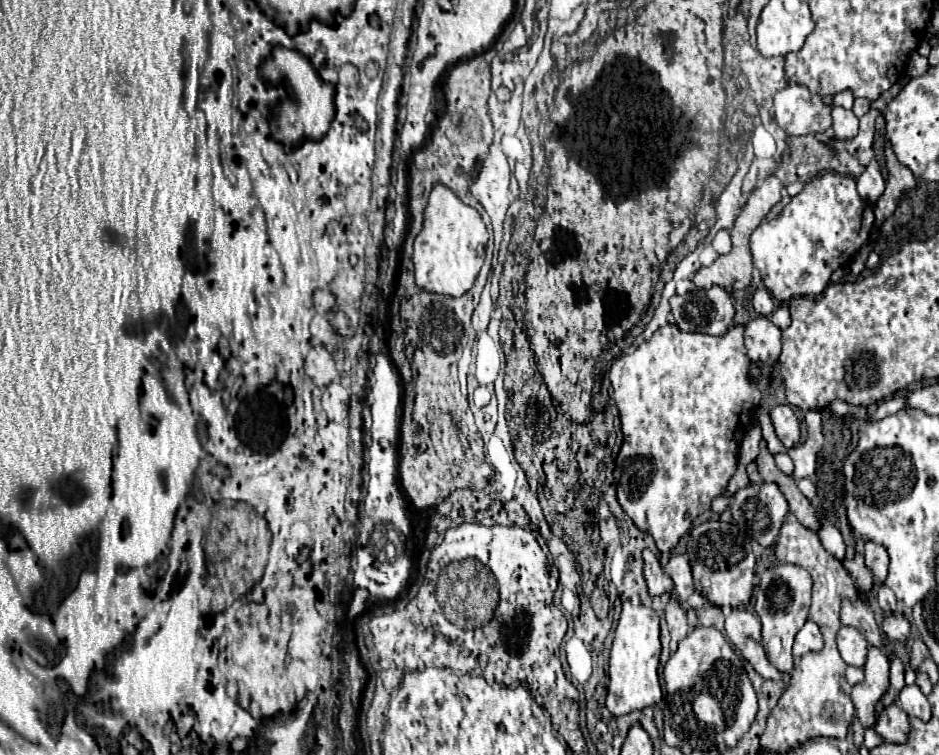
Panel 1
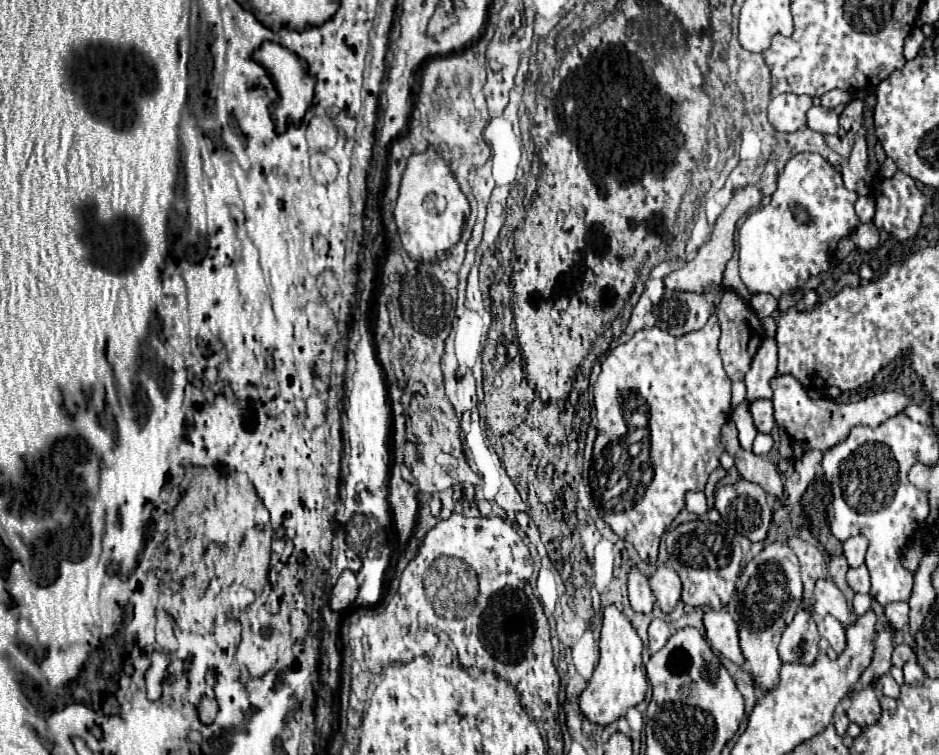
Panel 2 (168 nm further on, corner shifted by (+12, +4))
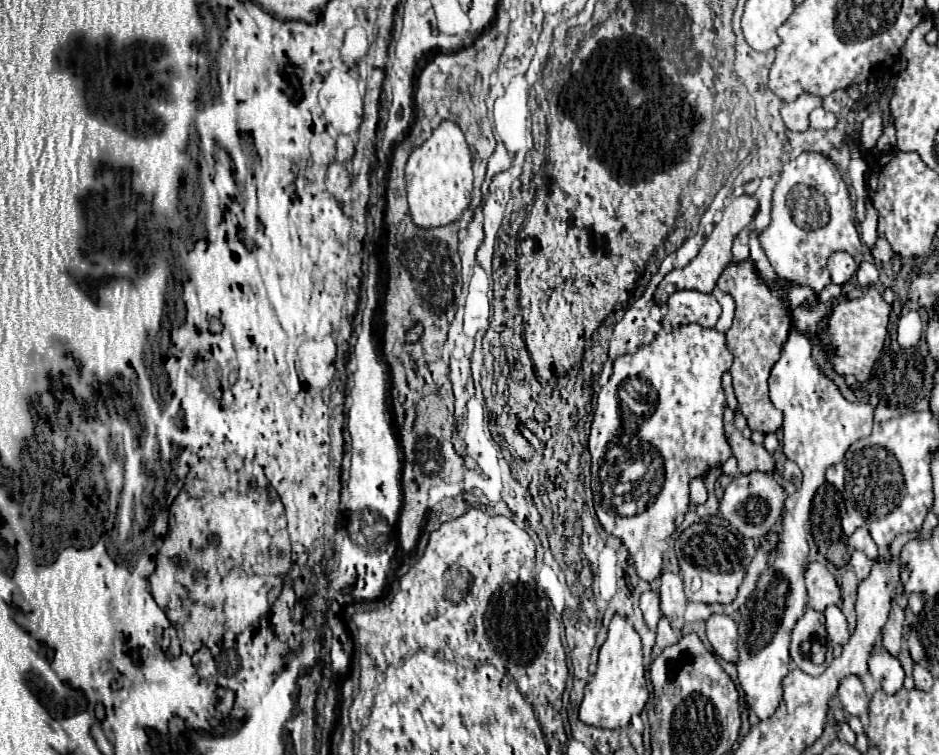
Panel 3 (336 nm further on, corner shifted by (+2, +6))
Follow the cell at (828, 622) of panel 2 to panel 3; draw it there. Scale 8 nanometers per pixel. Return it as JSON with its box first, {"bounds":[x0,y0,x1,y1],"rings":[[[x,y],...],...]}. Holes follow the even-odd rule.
{"bounds":[823,605,851,645],"rings":[[[829,605],[823,613],[825,613],[825,627],[827,627],[827,633],[829,633],[831,641],[839,643],[839,645],[845,645],[849,641],[851,633],[847,629],[847,619],[841,613],[841,609],[837,605]]]}

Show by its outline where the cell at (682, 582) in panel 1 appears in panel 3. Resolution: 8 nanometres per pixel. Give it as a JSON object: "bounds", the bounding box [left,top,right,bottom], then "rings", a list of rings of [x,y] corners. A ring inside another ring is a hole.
{"bounds":[659,573,687,631],"rings":[[[663,573],[659,577],[659,597],[661,597],[661,613],[671,621],[673,629],[681,631],[683,613],[687,607],[687,599],[683,593],[683,579],[675,573]]]}

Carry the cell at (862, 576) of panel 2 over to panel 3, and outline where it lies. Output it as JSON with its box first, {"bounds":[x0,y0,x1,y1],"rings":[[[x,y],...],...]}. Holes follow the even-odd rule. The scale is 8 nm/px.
{"bounds":[849,551,873,581],"rings":[[[851,551],[849,567],[853,569],[853,573],[857,575],[857,579],[859,579],[859,581],[863,581],[863,579],[869,575],[871,565],[873,565],[873,561],[871,561],[871,559],[867,559],[861,551]]]}

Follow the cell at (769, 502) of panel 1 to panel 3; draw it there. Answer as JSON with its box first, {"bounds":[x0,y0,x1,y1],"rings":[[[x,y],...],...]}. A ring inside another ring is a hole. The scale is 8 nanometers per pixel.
{"bounds":[719,471,785,541],"rings":[[[753,471],[749,475],[739,475],[729,483],[729,487],[725,489],[725,495],[719,503],[719,515],[725,521],[729,521],[743,537],[757,541],[757,539],[765,537],[769,533],[769,529],[781,519],[783,501],[785,501],[785,491],[775,481],[773,473]]]}

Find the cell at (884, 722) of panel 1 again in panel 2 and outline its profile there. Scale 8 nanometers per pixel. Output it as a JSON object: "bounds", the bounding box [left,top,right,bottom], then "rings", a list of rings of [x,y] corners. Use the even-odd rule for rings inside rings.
{"bounds":[847,687,881,727],"rings":[[[863,687],[861,691],[853,693],[853,701],[847,711],[849,721],[857,723],[859,727],[869,727],[871,723],[879,721],[879,715],[881,715],[881,703],[873,687]]]}

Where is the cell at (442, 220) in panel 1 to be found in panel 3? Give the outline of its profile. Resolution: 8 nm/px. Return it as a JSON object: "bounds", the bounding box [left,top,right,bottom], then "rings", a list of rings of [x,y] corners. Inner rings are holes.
{"bounds":[405,121,473,227],"rings":[[[441,121],[441,125],[433,129],[431,137],[413,149],[405,167],[405,181],[409,211],[415,225],[441,227],[461,217],[473,193],[473,167],[471,151],[457,123]]]}

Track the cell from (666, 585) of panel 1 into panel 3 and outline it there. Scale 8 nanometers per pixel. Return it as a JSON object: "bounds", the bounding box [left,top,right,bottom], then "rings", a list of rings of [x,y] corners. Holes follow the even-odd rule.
{"bounds":[641,591,661,631],"rings":[[[645,591],[641,595],[641,611],[643,611],[643,619],[645,625],[655,631],[657,629],[657,621],[661,619],[661,609],[659,609],[659,595],[655,591]]]}

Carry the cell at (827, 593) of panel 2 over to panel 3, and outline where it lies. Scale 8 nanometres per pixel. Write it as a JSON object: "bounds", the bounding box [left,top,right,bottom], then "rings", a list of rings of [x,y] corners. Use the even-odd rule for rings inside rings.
{"bounds":[805,561,841,611],"rings":[[[817,561],[805,565],[805,585],[809,593],[807,607],[823,611],[827,605],[837,605],[841,599],[841,589],[829,569]]]}

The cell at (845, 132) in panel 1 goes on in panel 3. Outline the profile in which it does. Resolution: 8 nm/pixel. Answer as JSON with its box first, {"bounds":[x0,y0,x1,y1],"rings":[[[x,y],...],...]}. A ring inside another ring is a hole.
{"bounds":[809,107,837,129],"rings":[[[823,107],[813,109],[813,113],[809,115],[809,121],[811,121],[813,129],[833,129],[837,125],[837,117],[833,113],[825,111]]]}

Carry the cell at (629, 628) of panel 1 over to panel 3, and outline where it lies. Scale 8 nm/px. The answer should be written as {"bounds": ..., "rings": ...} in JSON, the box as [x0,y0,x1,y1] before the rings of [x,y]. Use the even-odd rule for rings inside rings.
{"bounds":[579,617,649,729],"rings":[[[613,617],[609,623],[607,639],[599,649],[597,671],[591,681],[585,685],[583,701],[579,705],[579,719],[585,725],[603,727],[603,729],[627,729],[633,715],[641,713],[649,699],[645,669],[643,669],[643,651],[641,639],[635,633],[633,625],[623,617]]]}

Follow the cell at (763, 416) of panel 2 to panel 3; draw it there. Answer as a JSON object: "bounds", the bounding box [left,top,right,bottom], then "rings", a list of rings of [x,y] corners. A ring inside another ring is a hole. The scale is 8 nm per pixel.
{"bounds":[717,259,793,433],"rings":[[[745,259],[741,263],[731,263],[717,281],[717,287],[723,293],[729,293],[735,301],[735,319],[725,337],[727,337],[727,347],[733,355],[731,377],[733,377],[735,397],[749,421],[751,431],[775,433],[783,423],[781,411],[769,399],[767,379],[771,367],[777,363],[781,347],[787,341],[789,329],[793,325],[789,307],[785,305],[785,289],[789,285],[791,285],[789,281],[781,279],[777,289],[771,289],[767,281],[757,273],[751,259]]]}

